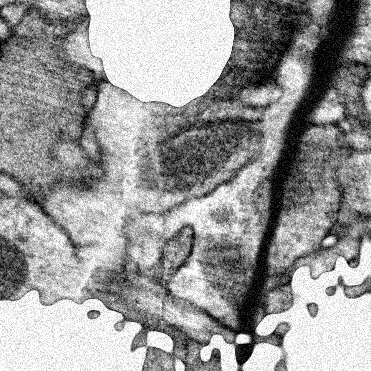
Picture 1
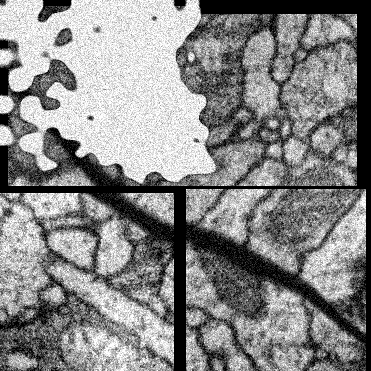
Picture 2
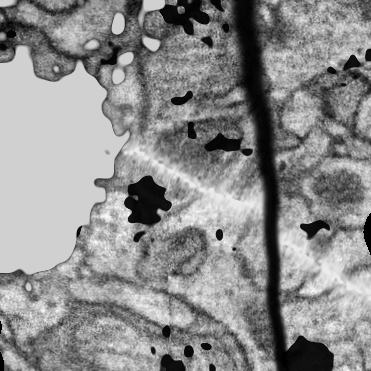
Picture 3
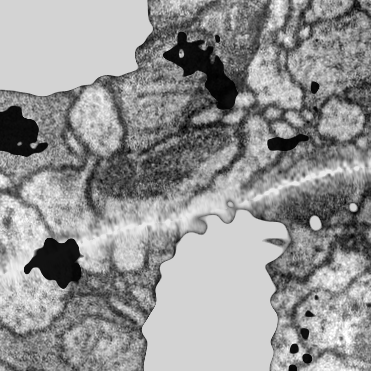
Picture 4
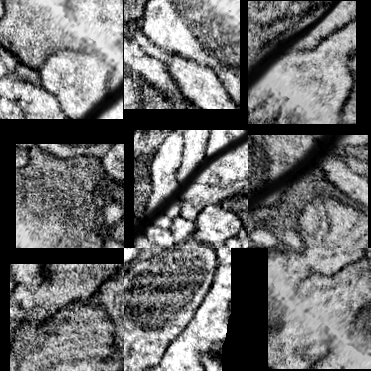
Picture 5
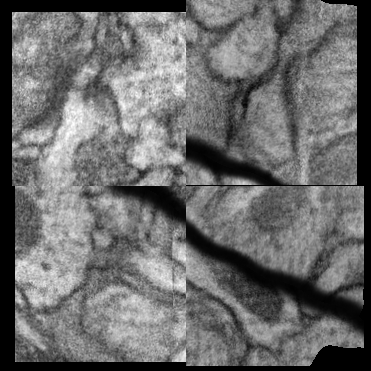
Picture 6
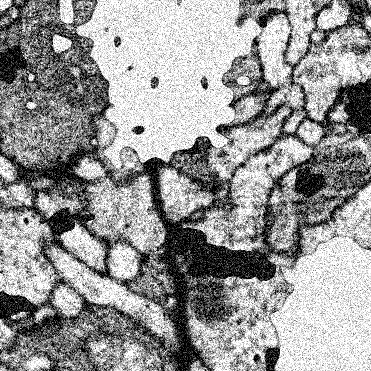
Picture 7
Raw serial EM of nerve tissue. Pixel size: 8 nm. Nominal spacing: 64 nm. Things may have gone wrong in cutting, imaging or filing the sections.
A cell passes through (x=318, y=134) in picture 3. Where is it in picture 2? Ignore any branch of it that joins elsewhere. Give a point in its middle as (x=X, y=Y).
(x=295, y=218)

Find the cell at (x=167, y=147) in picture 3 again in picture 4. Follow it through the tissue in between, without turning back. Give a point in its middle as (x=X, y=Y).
(x=134, y=187)

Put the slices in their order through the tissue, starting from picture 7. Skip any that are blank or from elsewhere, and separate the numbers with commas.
7, 2, 5, 4, 1, 6, 3

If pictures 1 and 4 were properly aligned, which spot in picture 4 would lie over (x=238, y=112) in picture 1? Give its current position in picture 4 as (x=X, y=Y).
(x=210, y=117)

